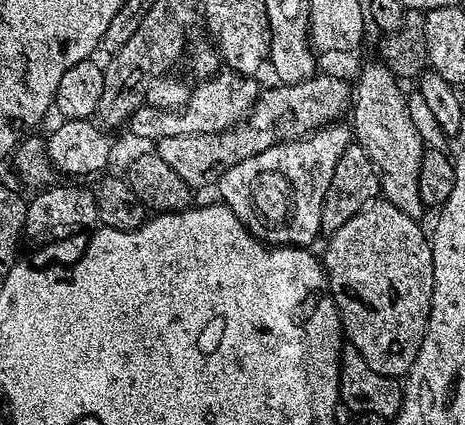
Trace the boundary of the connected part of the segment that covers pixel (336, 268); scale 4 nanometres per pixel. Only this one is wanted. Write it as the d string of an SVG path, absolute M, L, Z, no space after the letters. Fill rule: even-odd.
M372 201L362 211L357 212L352 219L345 221L345 225L341 225L341 229L330 232L328 239L331 240L327 243L327 252L322 252L321 255L323 270L327 272L327 284L331 287L331 295L335 299L335 304L339 306L339 320L343 323L346 342L357 349L357 353L363 358L365 365L369 365L369 369L382 375L406 376L408 369L411 368L417 357L423 335L427 331L427 318L431 312L431 298L433 297L433 253L428 232L426 230L423 232L419 225L421 225L419 219L401 213L401 209L397 209L397 205L386 201Z

